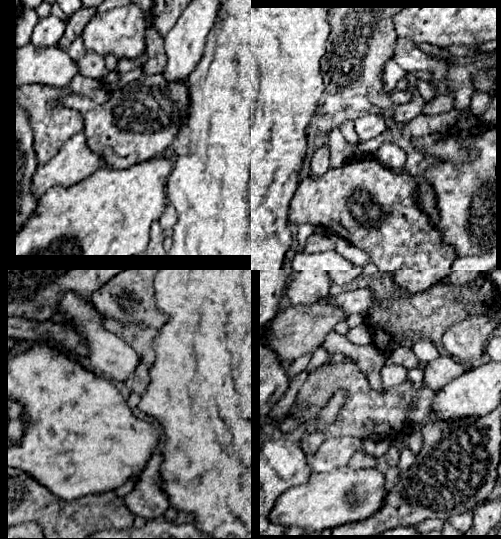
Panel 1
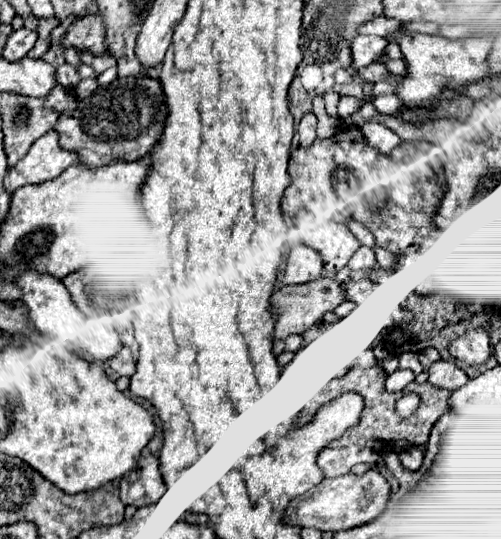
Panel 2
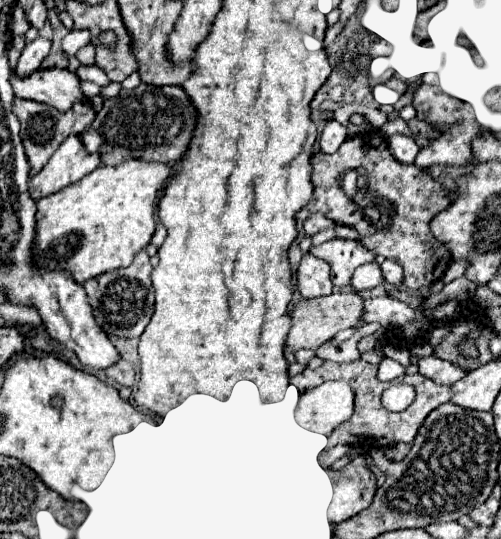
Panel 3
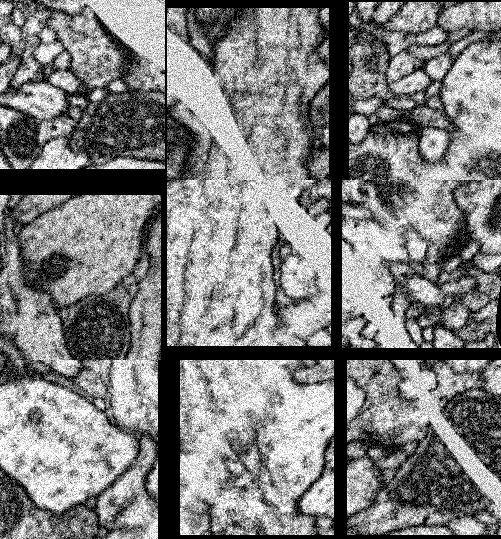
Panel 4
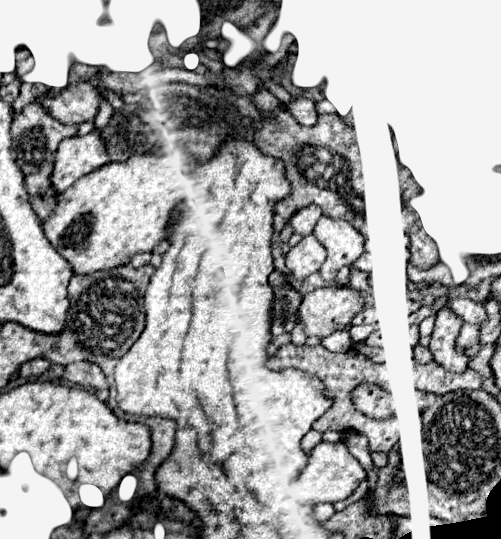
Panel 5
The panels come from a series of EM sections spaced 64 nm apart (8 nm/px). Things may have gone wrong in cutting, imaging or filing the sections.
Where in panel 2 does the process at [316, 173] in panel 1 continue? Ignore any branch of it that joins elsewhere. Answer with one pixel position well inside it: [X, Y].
[307, 131]

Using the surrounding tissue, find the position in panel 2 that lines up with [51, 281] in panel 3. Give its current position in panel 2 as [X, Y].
[30, 268]

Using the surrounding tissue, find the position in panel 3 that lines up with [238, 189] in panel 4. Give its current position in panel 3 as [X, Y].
[250, 192]

